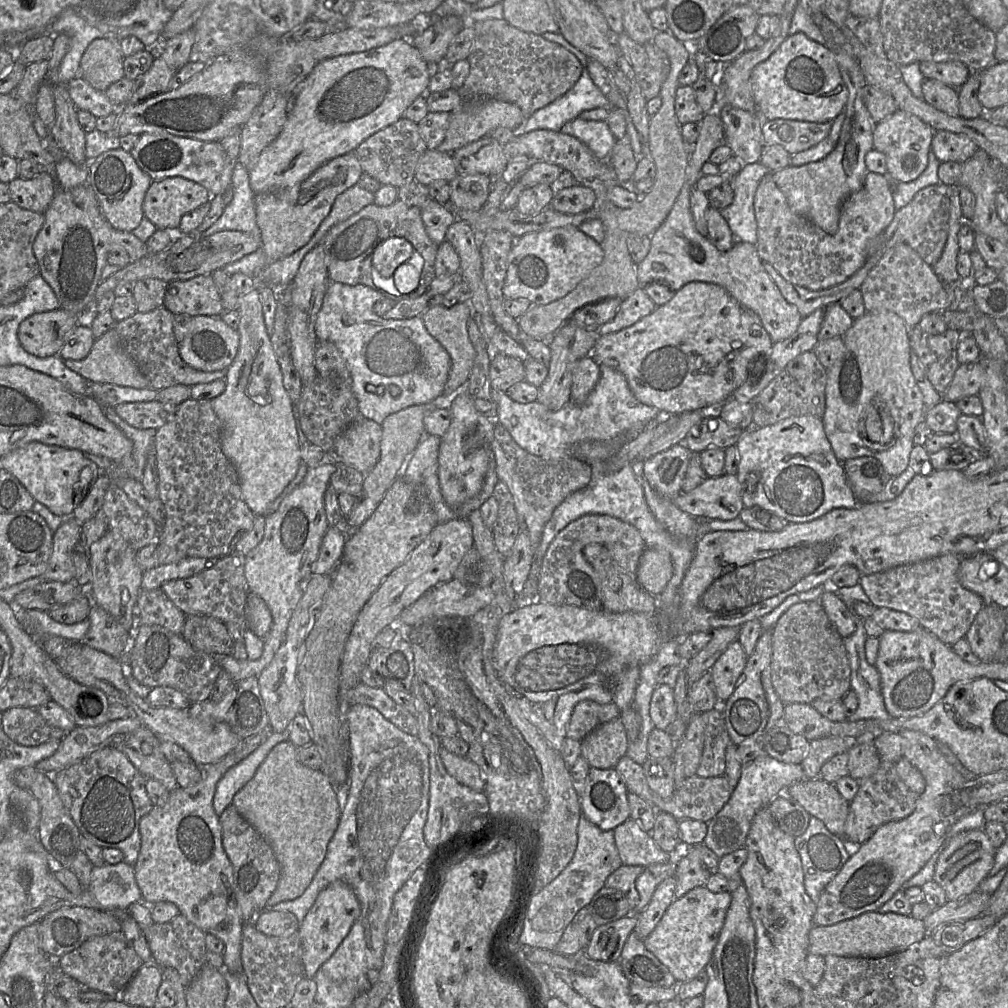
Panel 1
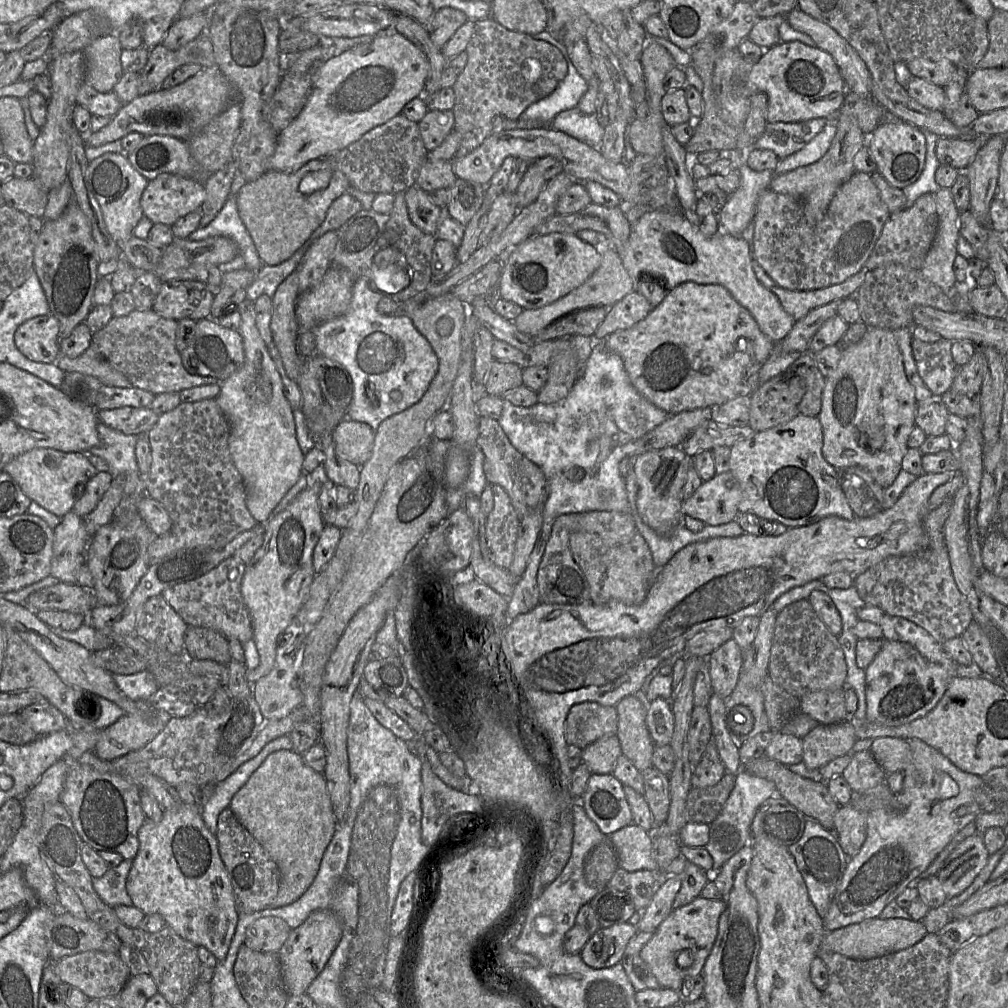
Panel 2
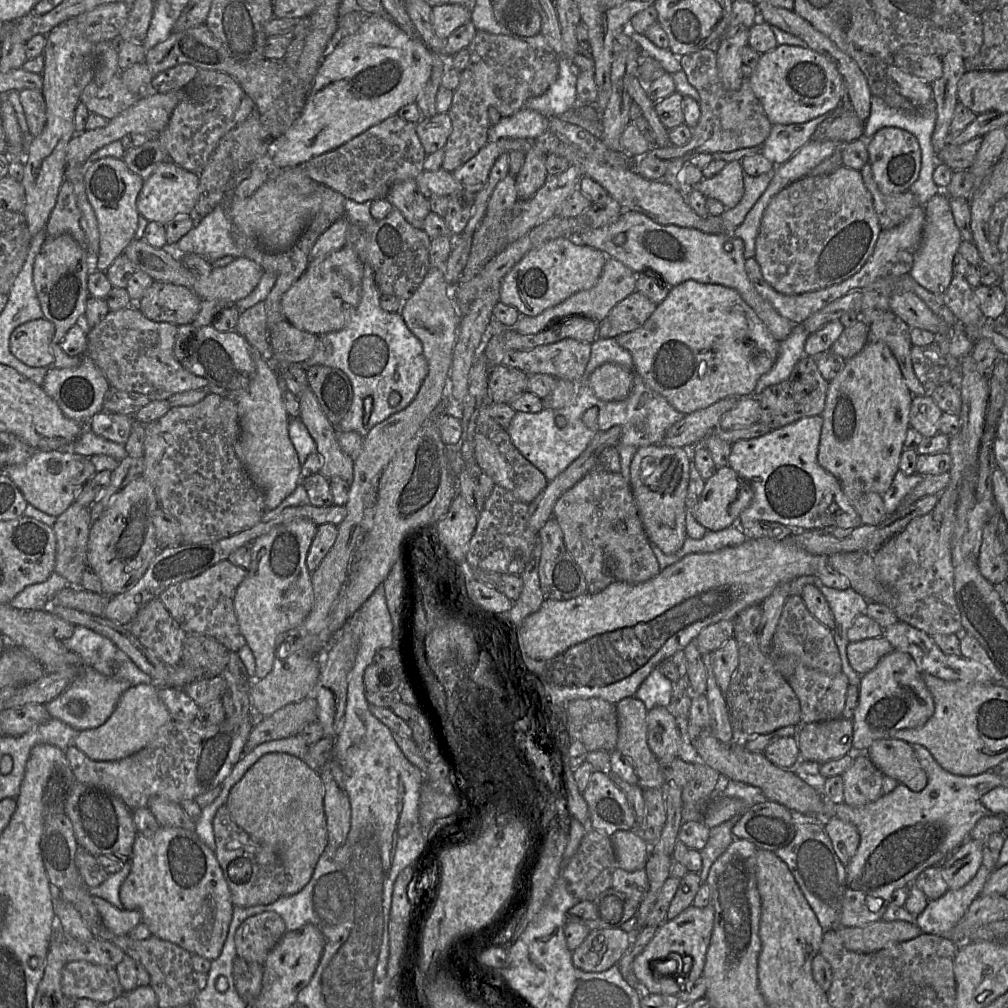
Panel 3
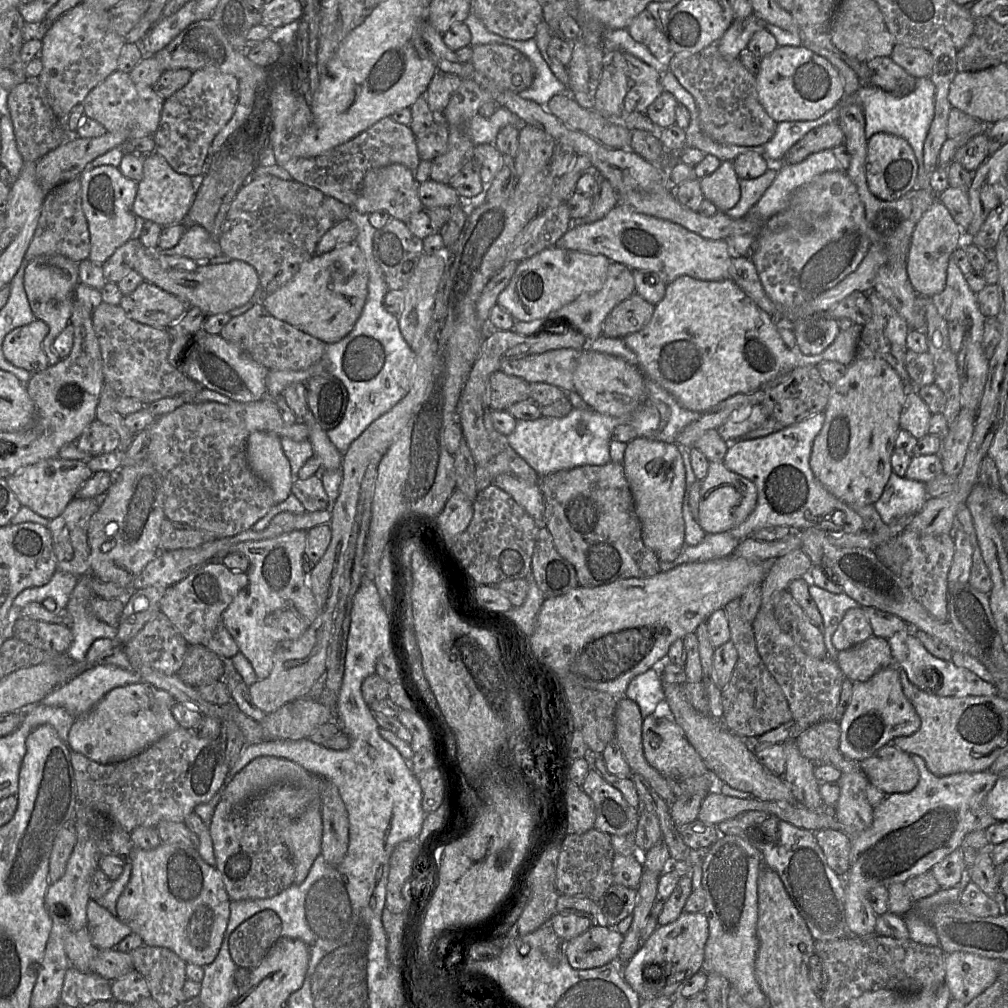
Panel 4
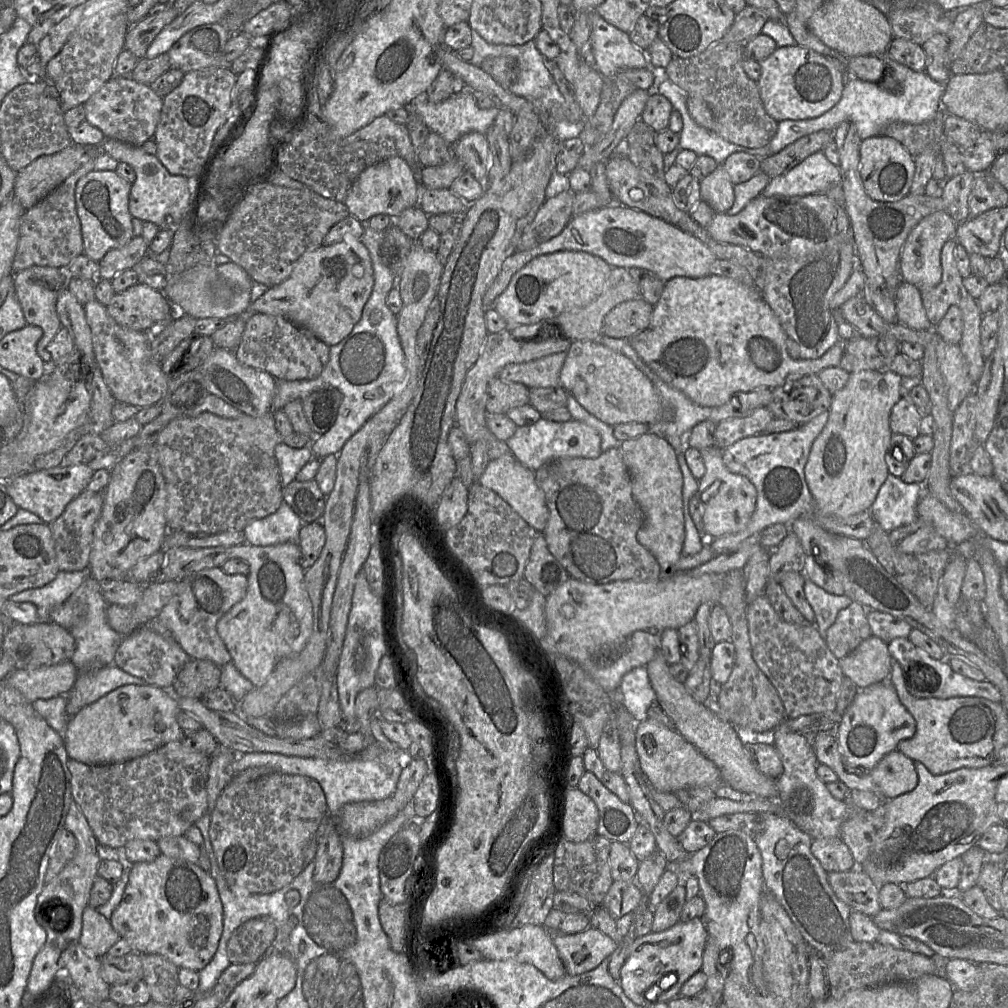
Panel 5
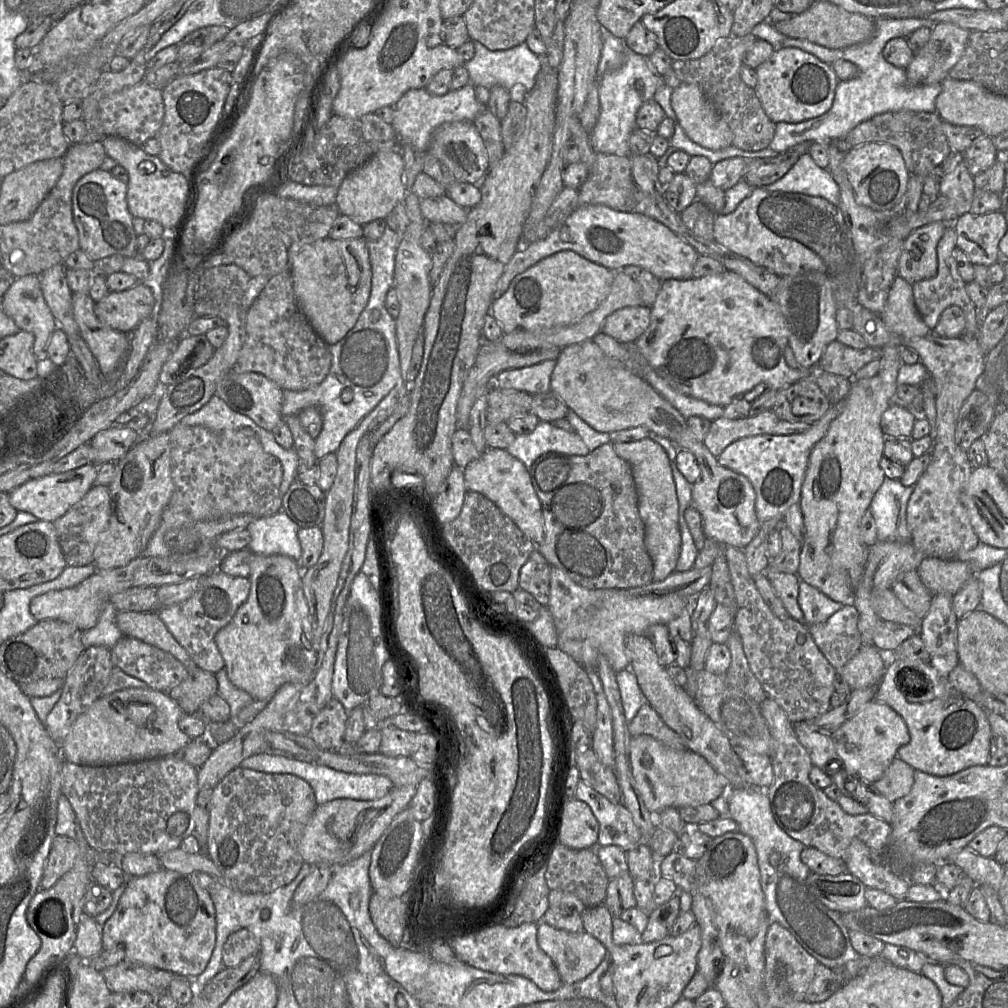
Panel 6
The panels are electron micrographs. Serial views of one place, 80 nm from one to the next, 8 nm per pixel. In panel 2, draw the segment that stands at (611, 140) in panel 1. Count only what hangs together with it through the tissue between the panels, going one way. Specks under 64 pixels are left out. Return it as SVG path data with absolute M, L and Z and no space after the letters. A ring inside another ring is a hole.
M577 106L559 113L550 126L585 142L597 151L601 149L604 127L599 123L596 114L585 114Z

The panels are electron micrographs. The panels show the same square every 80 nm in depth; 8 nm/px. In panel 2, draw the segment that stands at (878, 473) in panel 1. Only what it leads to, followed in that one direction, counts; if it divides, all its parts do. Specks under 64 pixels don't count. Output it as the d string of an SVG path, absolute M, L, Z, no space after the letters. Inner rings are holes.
M863 468L839 470L842 490L856 517L870 517L883 510L884 488Z

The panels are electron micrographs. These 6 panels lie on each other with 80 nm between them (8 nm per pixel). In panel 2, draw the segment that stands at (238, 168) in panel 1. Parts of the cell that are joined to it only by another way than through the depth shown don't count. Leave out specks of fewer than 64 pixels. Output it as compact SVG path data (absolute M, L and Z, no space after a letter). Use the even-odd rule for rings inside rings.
M236 197L228 198L216 218L206 227L199 227L188 237L192 241L201 241L209 237L223 236L231 239L238 247L239 256L244 258L246 267L258 273L264 265L255 244L241 220Z

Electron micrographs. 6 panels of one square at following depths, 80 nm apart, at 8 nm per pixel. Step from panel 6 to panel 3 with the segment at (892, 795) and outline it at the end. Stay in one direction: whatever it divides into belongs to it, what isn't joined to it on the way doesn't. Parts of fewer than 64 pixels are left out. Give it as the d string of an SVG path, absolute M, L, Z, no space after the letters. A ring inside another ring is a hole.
M883 738L870 746L867 755L884 776L904 784L911 791L918 792L926 786L927 776L914 755L913 745Z

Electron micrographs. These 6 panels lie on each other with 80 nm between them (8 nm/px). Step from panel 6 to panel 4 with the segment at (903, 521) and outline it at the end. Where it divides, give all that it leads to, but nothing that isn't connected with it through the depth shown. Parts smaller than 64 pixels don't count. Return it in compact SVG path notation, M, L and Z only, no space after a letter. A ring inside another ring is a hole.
M892 471L874 506L883 522L888 525L902 516L918 514L928 499L925 483L900 477Z

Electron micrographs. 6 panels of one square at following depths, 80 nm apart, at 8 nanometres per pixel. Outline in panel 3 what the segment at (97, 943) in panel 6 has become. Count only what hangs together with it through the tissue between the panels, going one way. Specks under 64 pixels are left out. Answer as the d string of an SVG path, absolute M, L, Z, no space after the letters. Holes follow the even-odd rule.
M93 897L93 902L104 925L115 935L127 935L141 922L138 911L118 909L98 897Z

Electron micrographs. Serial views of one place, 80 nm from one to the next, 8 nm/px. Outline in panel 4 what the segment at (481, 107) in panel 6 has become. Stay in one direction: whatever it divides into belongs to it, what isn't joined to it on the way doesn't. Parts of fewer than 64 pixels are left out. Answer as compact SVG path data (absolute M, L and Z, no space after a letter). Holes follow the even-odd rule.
M498 107L490 117L477 114L470 123L470 137L477 144L495 143L499 131L513 125L520 128L526 123L516 114L503 107Z

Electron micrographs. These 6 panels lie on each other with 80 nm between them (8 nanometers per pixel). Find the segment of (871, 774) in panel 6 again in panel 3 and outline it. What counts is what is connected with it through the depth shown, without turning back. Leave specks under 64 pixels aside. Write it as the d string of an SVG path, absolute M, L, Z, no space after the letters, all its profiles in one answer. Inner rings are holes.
M892 650L876 667L862 676L858 687L858 704L854 710L851 752L868 750L877 740L902 729L922 726L933 714L933 696L914 659L907 653Z

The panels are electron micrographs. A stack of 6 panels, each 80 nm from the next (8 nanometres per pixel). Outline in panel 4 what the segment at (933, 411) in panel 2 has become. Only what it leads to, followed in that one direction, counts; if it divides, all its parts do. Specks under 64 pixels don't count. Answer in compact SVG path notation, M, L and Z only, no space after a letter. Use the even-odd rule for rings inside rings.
M912 391L907 395L900 414L900 428L919 440L929 434L932 415L928 405L917 391Z

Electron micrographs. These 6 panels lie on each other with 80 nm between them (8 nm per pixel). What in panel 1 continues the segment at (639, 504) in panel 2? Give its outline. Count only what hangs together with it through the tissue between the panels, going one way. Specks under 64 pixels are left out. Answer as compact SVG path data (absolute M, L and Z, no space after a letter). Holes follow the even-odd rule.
M684 444L673 445L642 461L642 475L659 494L674 499L681 492L691 451Z

